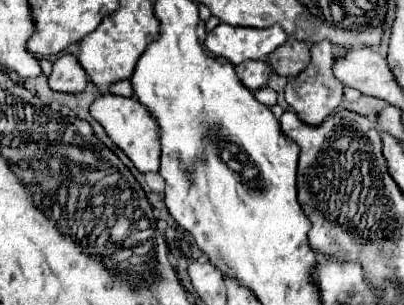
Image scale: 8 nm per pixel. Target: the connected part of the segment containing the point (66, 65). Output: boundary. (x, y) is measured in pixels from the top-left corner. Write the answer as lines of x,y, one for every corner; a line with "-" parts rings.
59,55
53,61
53,73
49,75
49,87
61,93
81,93
87,85
87,73
81,69
75,55

